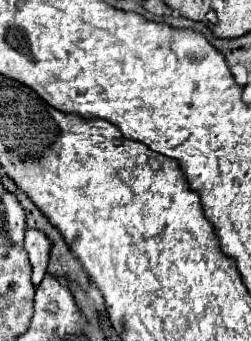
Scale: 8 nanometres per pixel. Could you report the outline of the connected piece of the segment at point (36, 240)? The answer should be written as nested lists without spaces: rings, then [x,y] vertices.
[[[27,229],[25,251],[29,255],[29,263],[33,265],[33,277],[31,277],[31,281],[35,285],[41,283],[41,277],[47,271],[49,249],[51,249],[51,241],[49,241],[49,237],[43,231],[39,231],[39,229]]]

